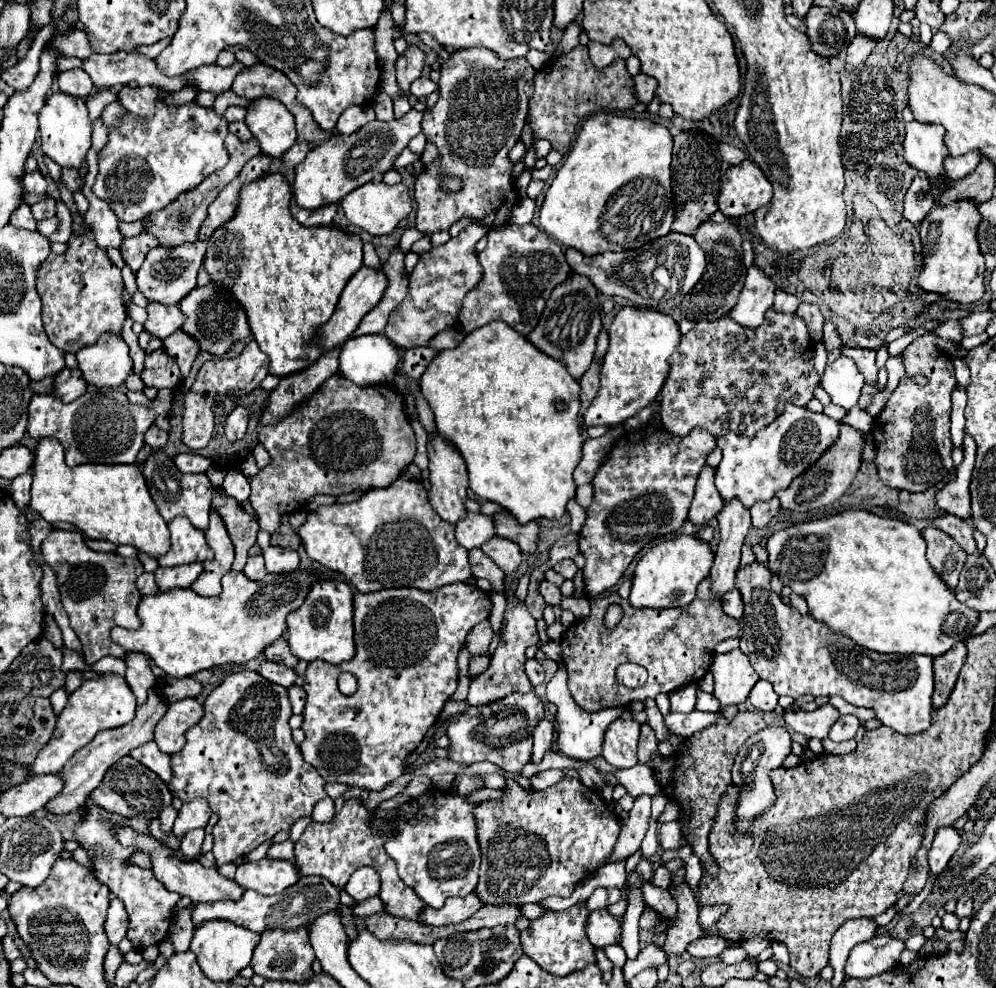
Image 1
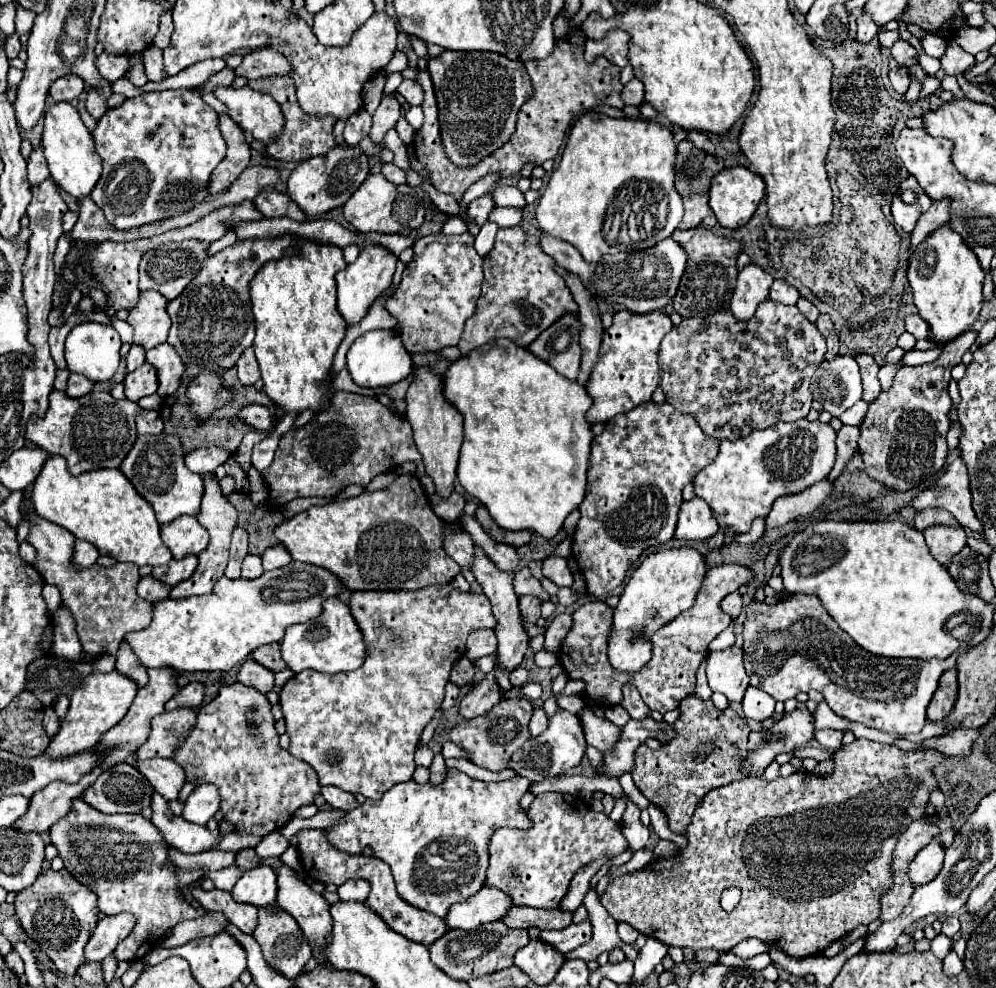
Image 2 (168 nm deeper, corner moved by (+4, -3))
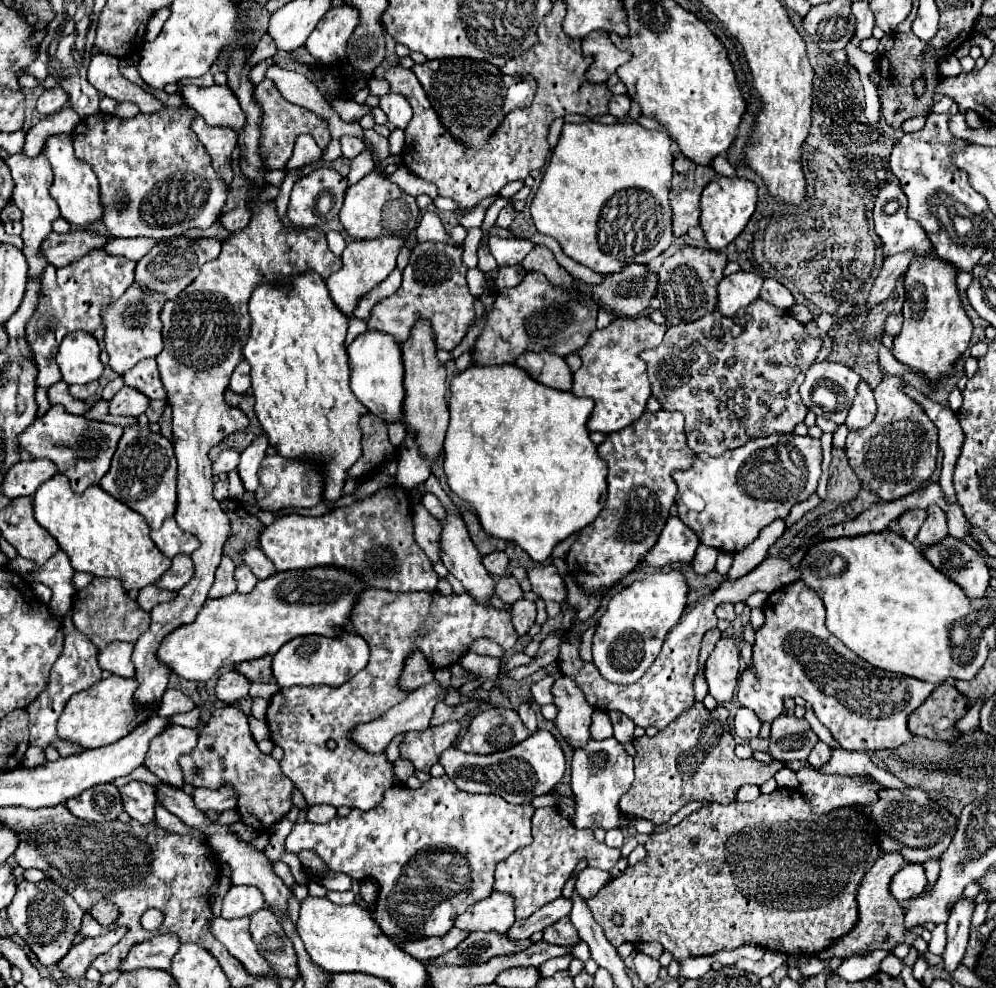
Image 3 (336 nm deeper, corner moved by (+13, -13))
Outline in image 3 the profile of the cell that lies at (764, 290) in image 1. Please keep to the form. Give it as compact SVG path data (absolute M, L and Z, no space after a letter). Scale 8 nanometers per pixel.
M735 272L725 276L717 288L717 310L723 316L733 316L737 310L747 308L755 298L759 298L763 278L753 272Z

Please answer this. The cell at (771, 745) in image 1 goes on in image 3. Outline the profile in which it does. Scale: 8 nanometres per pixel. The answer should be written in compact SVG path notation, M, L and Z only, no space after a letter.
M781 714L771 726L771 746L769 754L779 762L807 760L809 752L819 742L817 734L811 730L805 718L795 718Z

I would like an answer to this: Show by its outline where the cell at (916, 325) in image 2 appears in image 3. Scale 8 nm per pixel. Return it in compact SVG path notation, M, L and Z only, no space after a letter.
M891 314L891 316L887 316L887 320L885 320L883 328L885 328L885 332L887 332L887 334L895 336L895 334L899 334L901 324L903 324L903 318L901 318L899 314Z

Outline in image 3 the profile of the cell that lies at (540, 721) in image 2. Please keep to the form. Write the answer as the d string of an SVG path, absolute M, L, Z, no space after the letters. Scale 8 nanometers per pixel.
M523 702L523 704L517 708L517 712L519 712L523 724L525 724L531 732L535 732L535 730L537 730L537 720L535 720L535 712L533 712L531 704L529 704L529 702Z

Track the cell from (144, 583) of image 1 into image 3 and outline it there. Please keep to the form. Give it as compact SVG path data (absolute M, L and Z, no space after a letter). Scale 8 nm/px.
M147 586L139 592L139 598L137 598L137 604L145 610L145 612L151 612L153 606L161 604L161 602L169 602L177 592L171 592L171 590L161 590L157 586Z

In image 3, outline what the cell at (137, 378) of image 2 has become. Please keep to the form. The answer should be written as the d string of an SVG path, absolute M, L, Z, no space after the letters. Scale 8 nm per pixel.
M125 386L109 402L109 414L113 414L113 416L135 416L137 418L139 414L143 414L147 410L147 406L149 406L147 396L143 396L135 388Z

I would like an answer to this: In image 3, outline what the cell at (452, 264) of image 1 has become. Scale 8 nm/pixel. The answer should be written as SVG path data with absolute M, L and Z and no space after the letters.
M443 242L415 244L415 248L411 250L411 260L403 270L401 288L393 296L379 300L373 306L367 328L387 332L395 336L395 340L401 344L409 336L413 324L419 318L427 318L433 324L437 348L453 350L463 340L463 336L475 320L475 298L467 288L467 268L461 260L461 254L461 248Z

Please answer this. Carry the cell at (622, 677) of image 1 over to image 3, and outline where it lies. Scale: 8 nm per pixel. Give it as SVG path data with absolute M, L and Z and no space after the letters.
M609 712L609 718L611 718L611 724L613 724L613 738L619 740L621 744L623 742L633 742L633 730L635 730L635 724L631 718L623 716L621 712Z

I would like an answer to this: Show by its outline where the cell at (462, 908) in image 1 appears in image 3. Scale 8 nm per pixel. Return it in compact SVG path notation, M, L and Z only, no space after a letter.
M493 892L489 898L473 904L455 920L455 926L461 930L481 930L481 932L507 932L515 922L513 916L513 898L511 894Z

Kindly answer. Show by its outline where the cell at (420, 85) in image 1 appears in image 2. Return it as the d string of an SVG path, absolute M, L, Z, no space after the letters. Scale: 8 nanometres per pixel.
M404 80L400 86L398 86L398 90L396 90L398 94L402 94L404 98L406 98L406 102L408 104L422 104L422 96L424 96L424 90L420 88L420 84L416 84L414 80Z

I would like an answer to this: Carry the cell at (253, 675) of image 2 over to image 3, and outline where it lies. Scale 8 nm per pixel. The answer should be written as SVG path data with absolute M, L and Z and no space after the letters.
M225 672L219 676L217 686L215 686L215 696L223 702L233 702L239 698L245 698L249 692L251 682L239 674L239 672Z

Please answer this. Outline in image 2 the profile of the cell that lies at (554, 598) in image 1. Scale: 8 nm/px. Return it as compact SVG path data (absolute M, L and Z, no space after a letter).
M522 568L514 574L514 590L518 596L524 596L524 594L532 594L536 598L540 598L542 602L548 602L550 596L548 592L542 588L542 584L530 574L528 568Z

